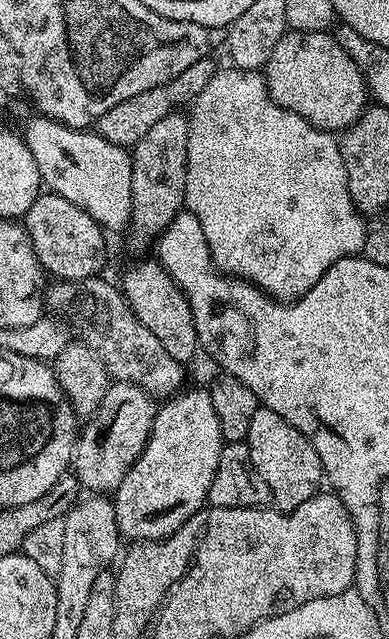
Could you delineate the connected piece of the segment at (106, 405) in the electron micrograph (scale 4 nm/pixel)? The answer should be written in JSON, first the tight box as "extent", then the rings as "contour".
{"extent":[72,382,157,496],"contour":[[[113,382],[105,391],[94,414],[88,415],[73,449],[72,473],[76,474],[82,491],[93,496],[109,496],[123,484],[123,476],[139,460],[149,439],[157,415],[154,395],[148,394],[134,382]]]}

